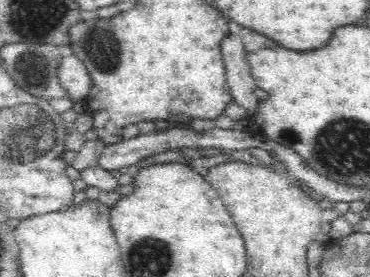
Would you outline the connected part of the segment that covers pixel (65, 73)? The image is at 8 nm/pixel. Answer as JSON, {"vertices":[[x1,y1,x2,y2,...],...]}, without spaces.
{"vertices":[[64,53,57,75,59,75,61,84,67,89,69,98,73,103,82,102,85,96,89,94,92,86,91,75,85,68,85,64,77,56]]}

